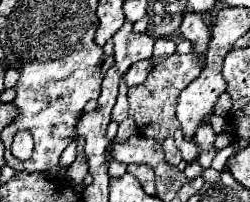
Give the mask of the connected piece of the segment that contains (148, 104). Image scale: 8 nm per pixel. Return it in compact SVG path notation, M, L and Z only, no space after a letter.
M189 53L189 55L171 55L165 61L153 65L151 73L147 75L147 79L137 85L137 87L129 87L129 117L133 117L137 131L147 137L153 139L157 143L163 143L163 139L171 137L177 129L177 117L175 117L175 105L177 105L177 95L201 73L203 65L201 65L201 55Z

